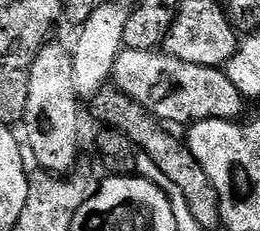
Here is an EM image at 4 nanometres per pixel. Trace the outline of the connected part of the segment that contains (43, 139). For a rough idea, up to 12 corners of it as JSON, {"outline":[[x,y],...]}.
{"outline":[[45,44],[27,79],[27,148],[70,173],[79,95],[70,51]]}

